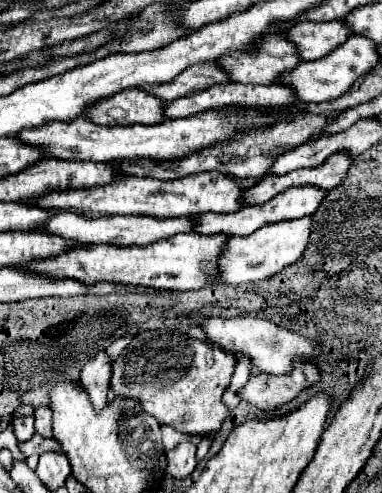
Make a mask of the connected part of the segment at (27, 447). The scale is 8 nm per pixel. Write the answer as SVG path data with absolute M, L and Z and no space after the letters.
M36 433L30 441L18 443L18 449L28 457L28 455L34 455L34 453L42 455L42 453L46 453L46 451L60 451L60 445L58 445L56 439L46 439L46 437L40 437L40 435Z

